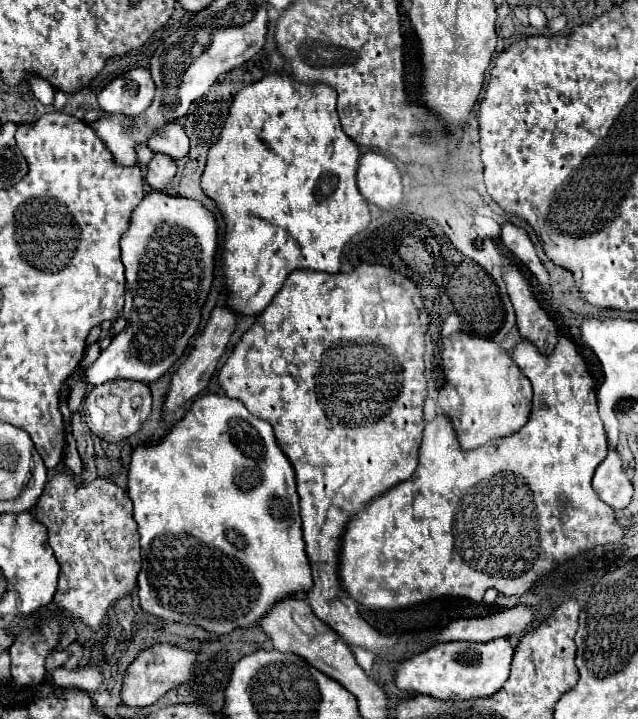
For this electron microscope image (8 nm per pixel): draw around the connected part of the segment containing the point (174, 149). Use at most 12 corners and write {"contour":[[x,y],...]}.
{"contour":[[179,122],[149,138],[153,152],[181,160],[189,138]]}

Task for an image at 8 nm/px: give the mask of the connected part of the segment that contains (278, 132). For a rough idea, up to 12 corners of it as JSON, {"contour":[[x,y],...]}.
{"contour":[[241,88],[201,176],[227,304],[162,405],[207,388],[237,314],[369,226],[333,88]]}

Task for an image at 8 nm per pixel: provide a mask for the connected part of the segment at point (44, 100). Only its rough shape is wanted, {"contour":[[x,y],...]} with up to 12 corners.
{"contour":[[31,74],[29,86],[45,106],[53,104],[55,90],[47,80]]}

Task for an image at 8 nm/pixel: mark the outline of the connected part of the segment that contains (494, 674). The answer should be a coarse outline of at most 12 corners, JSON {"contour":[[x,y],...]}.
{"contour":[[507,638],[441,642],[399,664],[399,690],[485,698],[509,678]]}

